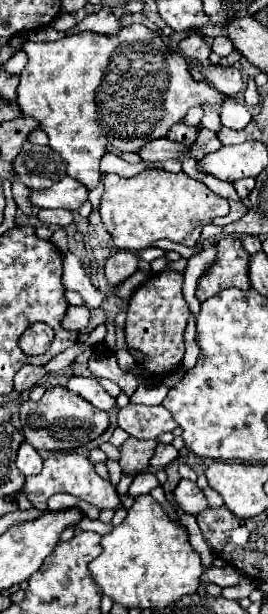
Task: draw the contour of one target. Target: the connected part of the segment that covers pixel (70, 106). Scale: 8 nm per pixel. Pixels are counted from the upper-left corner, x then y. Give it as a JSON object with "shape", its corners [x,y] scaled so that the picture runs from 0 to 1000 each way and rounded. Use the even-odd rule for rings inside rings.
{"shape":[[[485,39],[485,42],[463,42],[455,52],[418,55],[418,59],[403,59],[403,55],[358,55],[358,52],[291,52],[291,55],[239,59],[239,62],[224,62],[224,65],[209,65],[209,68],[112,68],[112,65],[104,65],[104,68],[90,68],[82,81],[104,88],[104,104],[97,104],[97,111],[82,114],[82,121],[75,121],[67,176],[75,176],[82,189],[112,189],[112,192],[142,195],[149,208],[157,208],[157,212],[179,218],[179,225],[187,225],[179,238],[187,238],[201,248],[216,248],[216,251],[231,254],[231,261],[254,267],[254,287],[269,287],[276,293],[291,293],[299,300],[313,300],[313,306],[328,306],[328,309],[351,309],[351,306],[366,303],[366,296],[373,296],[373,261],[381,261],[381,254],[396,251],[403,238],[418,238],[418,241],[433,241],[433,244],[448,244],[448,248],[515,248],[537,235],[552,235],[552,231],[567,231],[567,228],[590,228],[590,225],[612,225],[612,221],[634,215],[634,208],[642,208],[649,202],[664,202],[664,199],[687,195],[687,189],[694,189],[694,182],[701,182],[709,176],[724,176],[724,173],[821,173],[821,169],[836,169],[836,163],[851,160],[843,153],[813,150],[806,143],[776,140],[769,134],[731,134],[731,130],[716,127],[716,121],[701,117],[701,101],[694,101],[664,85],[627,88],[619,78],[612,78],[612,68],[604,68],[604,62],[597,62],[597,55],[567,52],[567,49],[560,49],[552,42],[537,42],[537,39]]]}

